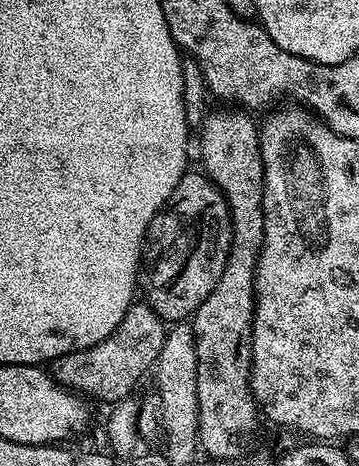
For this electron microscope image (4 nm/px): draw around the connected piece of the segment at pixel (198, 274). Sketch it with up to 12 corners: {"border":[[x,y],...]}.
{"border":[[188,170],[147,230],[142,298],[190,320],[221,281],[231,211]]}

